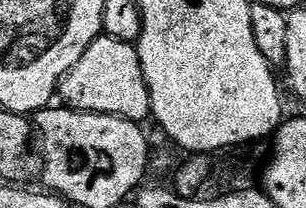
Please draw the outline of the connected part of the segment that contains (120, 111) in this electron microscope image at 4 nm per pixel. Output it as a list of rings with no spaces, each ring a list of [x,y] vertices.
[[[106,35],[99,36],[89,51],[85,51],[85,55],[73,63],[71,70],[63,76],[57,97],[66,108],[82,113],[113,115],[140,123],[151,117],[149,87],[145,83],[138,48],[130,41]]]

